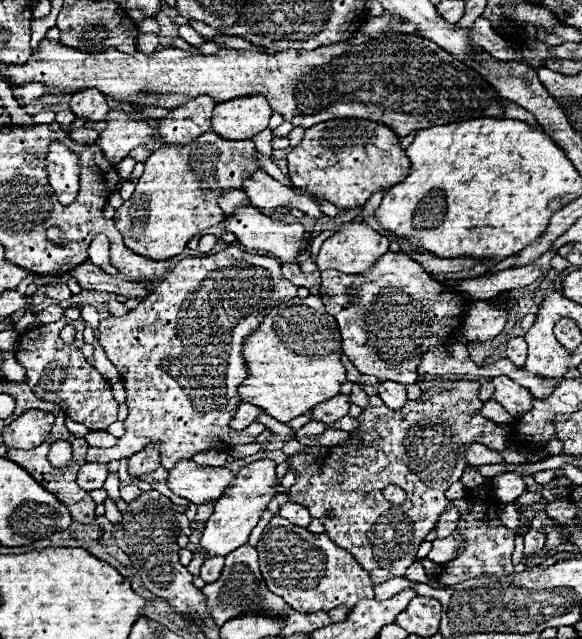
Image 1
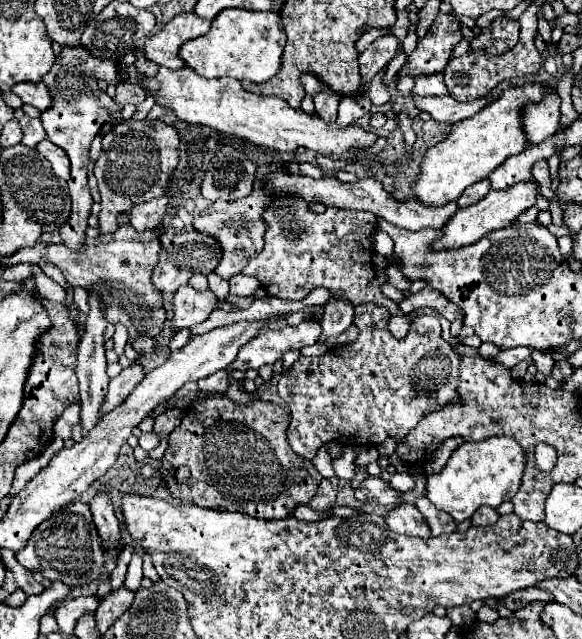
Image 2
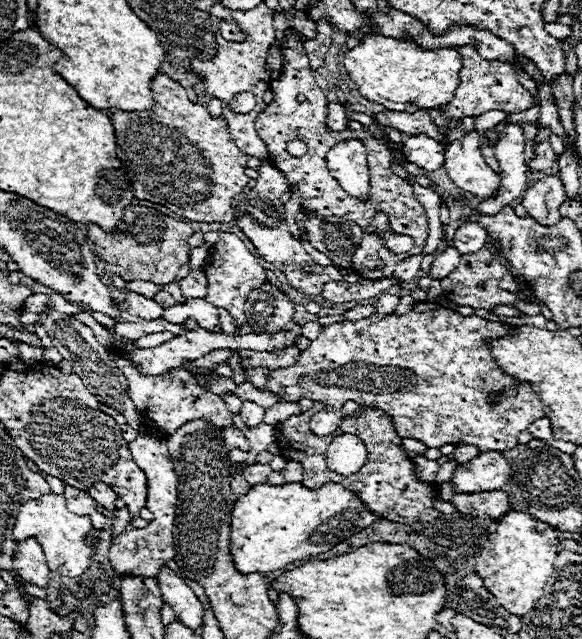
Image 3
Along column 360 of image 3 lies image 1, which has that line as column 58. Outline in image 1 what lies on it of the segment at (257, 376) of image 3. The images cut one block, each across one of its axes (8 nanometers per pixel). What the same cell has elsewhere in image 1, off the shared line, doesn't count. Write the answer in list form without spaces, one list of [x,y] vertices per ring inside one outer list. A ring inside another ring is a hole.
[[[62,316],[58,322],[36,326],[20,338],[20,342],[18,342],[20,348],[16,352],[16,360],[26,370],[24,382],[32,388],[32,392],[40,400],[64,406],[70,420],[82,422],[90,430],[106,430],[112,422],[118,420],[116,418],[118,402],[112,396],[110,384],[96,372],[96,368],[92,368],[86,362],[84,354],[80,352],[84,346],[82,332],[84,332],[84,320],[82,318],[70,320],[70,318]],[[66,324],[72,324],[78,332],[74,344],[64,344],[60,338],[60,330]]]

